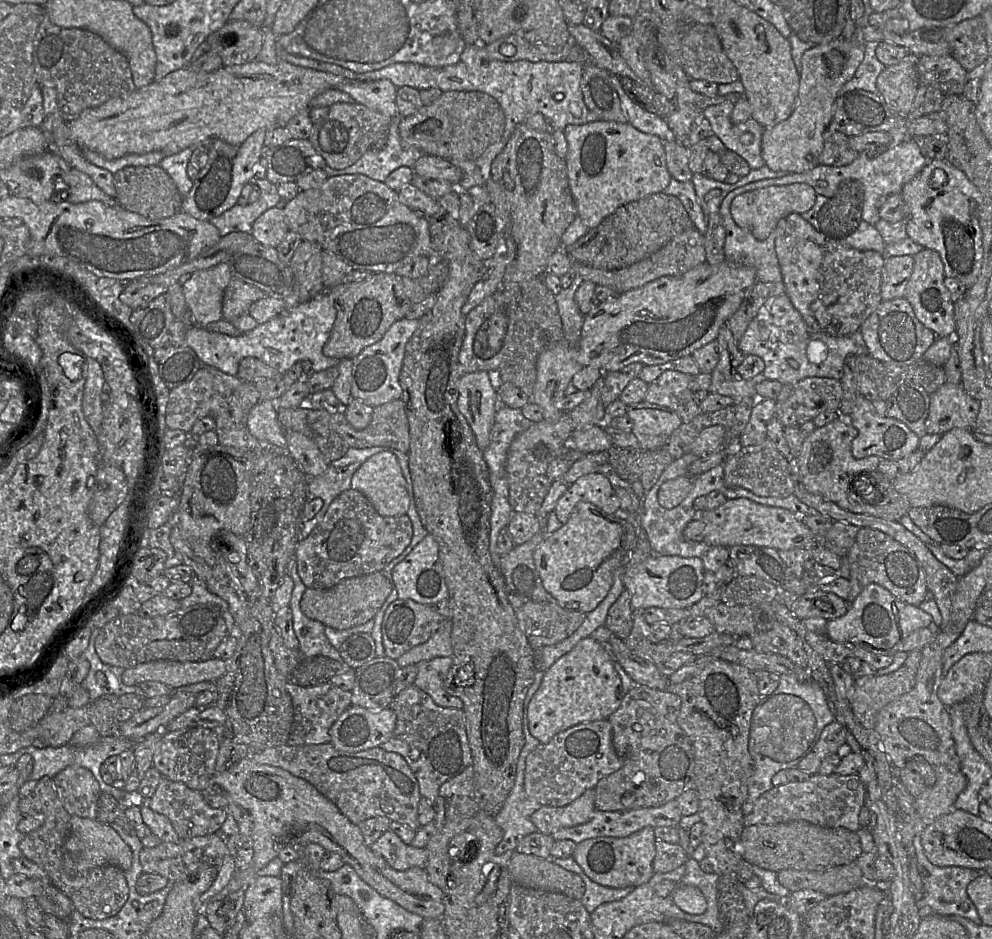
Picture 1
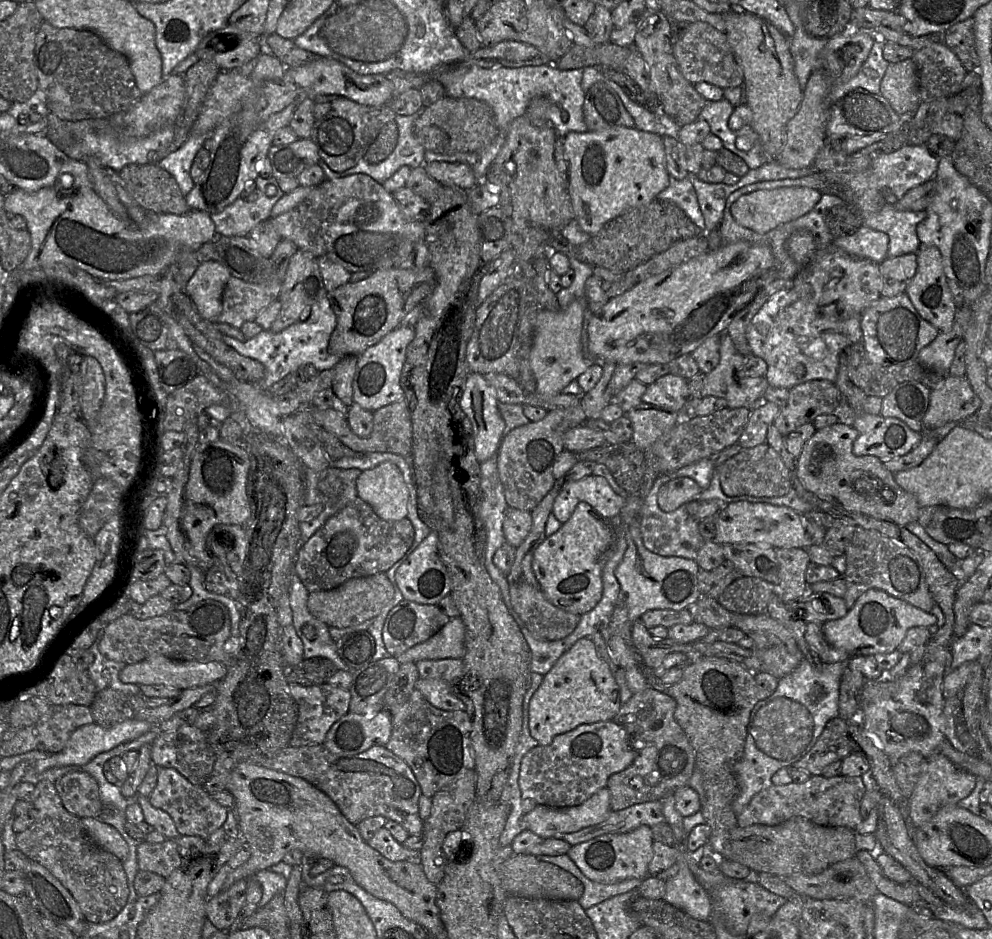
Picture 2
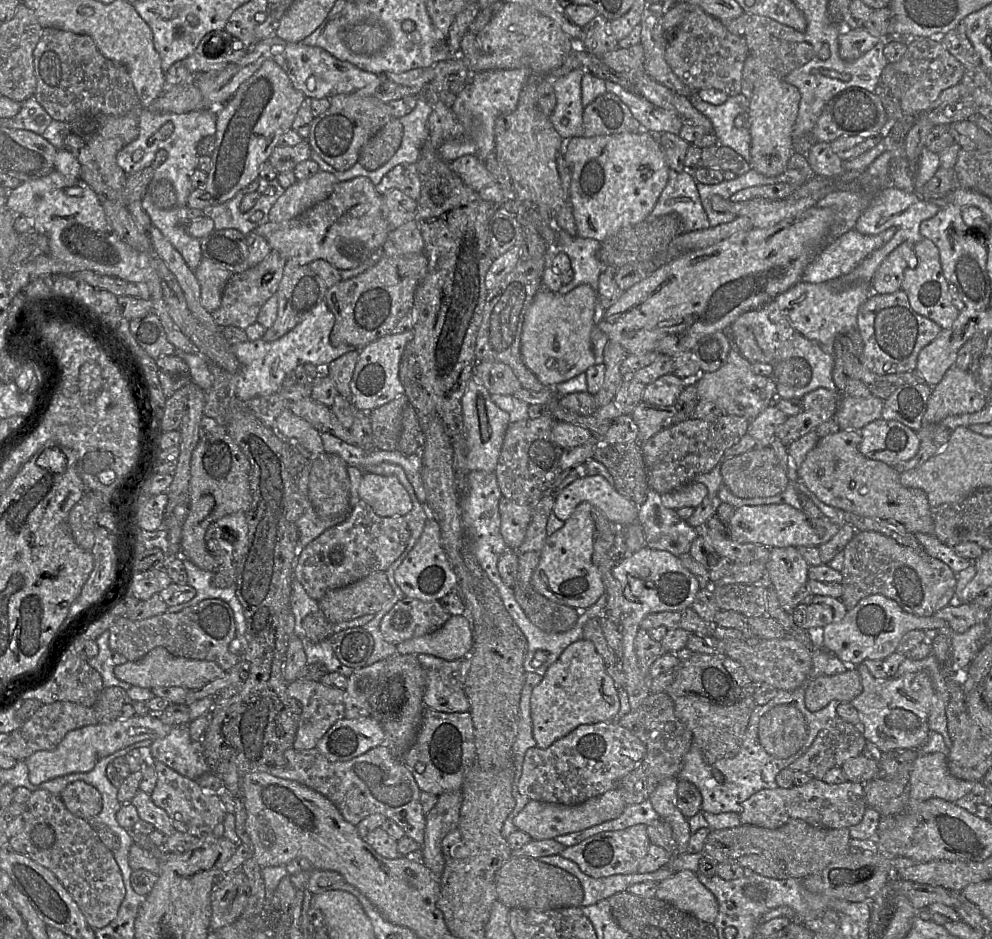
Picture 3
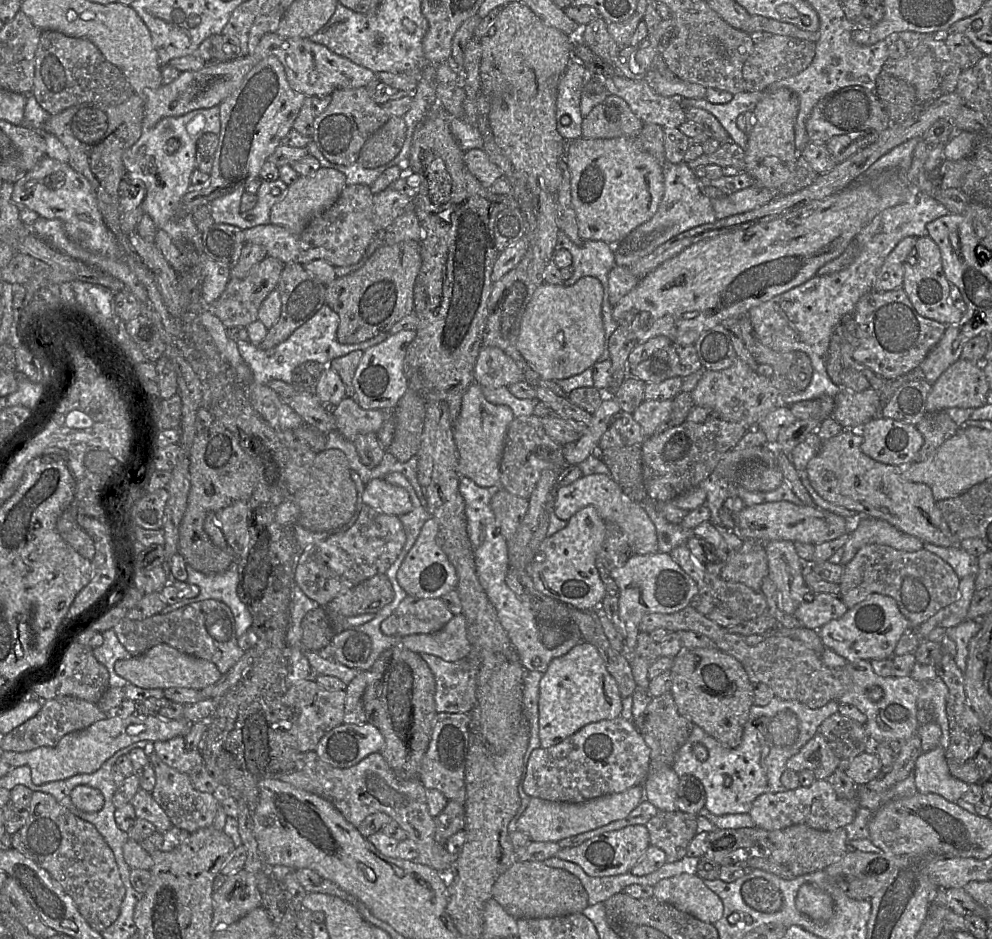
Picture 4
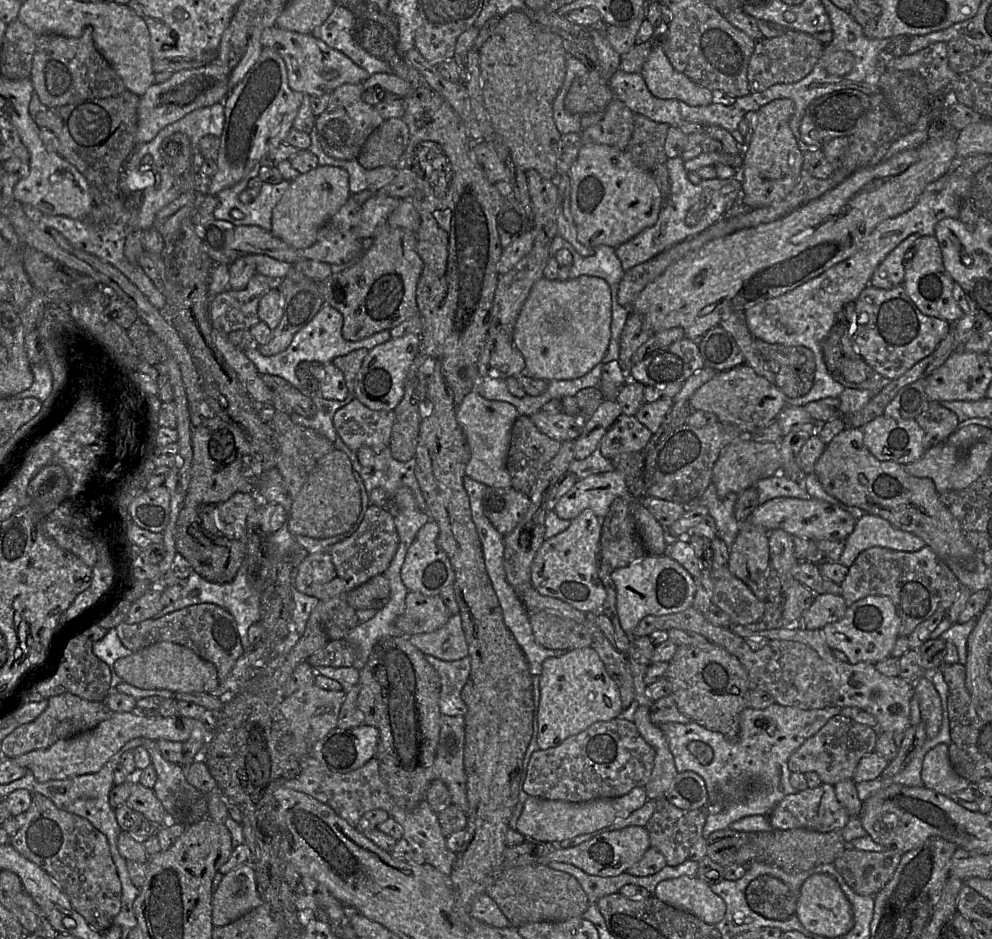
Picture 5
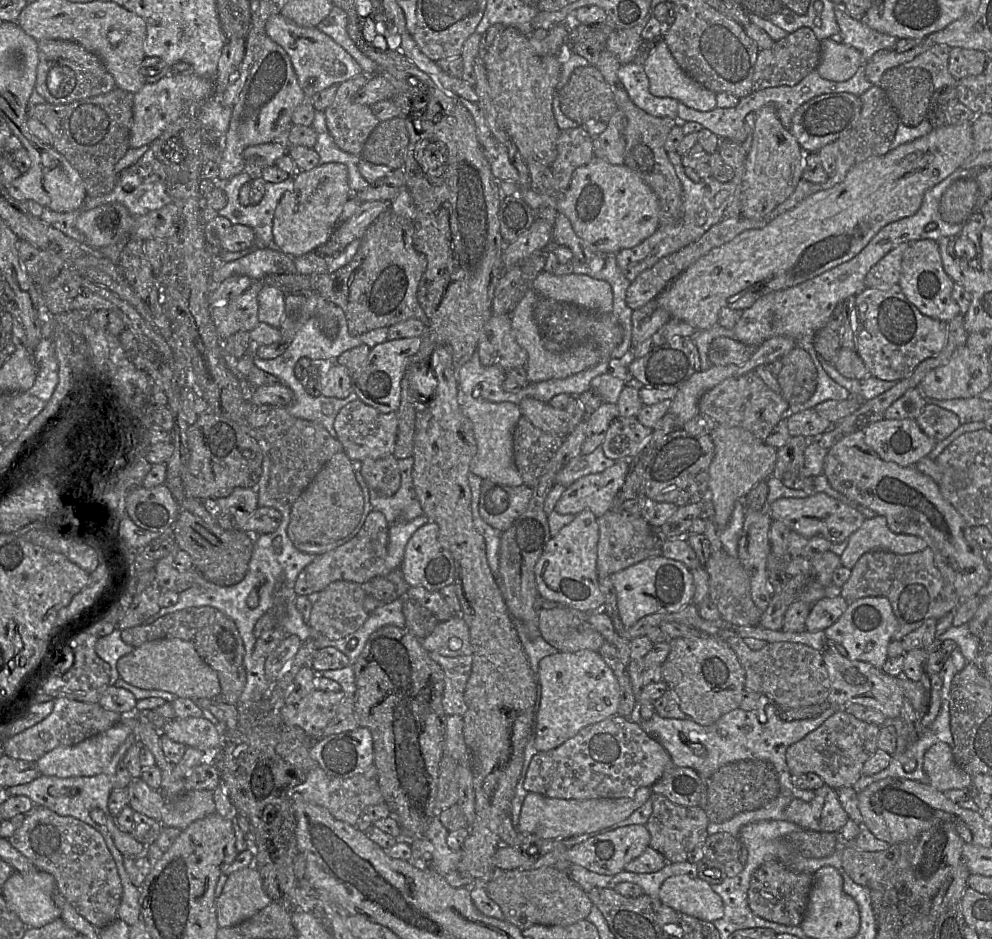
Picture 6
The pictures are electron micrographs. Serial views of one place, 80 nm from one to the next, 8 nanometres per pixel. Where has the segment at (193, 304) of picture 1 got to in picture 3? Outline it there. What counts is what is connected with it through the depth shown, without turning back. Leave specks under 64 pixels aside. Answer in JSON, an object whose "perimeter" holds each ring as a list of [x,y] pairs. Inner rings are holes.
{"perimeter":[[[202,258],[195,270],[200,284],[201,305],[213,312],[220,307],[223,290],[232,273],[207,258]]]}

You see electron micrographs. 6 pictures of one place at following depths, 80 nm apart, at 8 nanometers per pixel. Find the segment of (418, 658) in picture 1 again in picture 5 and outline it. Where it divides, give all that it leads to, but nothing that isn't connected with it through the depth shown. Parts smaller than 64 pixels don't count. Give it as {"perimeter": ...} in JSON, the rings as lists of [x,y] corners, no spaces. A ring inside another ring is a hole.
{"perimeter":[[[460,614],[451,615],[445,625],[431,633],[414,634],[408,639],[424,655],[443,661],[459,660],[469,654]]]}

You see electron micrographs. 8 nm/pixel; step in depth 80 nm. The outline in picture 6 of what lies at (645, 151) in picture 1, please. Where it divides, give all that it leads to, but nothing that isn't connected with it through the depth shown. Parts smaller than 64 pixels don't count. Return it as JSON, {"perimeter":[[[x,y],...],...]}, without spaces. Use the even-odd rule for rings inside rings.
{"perimeter":[[[594,156],[594,158],[584,166],[581,166],[575,170],[570,183],[569,188],[560,195],[543,195],[535,192],[533,189],[519,189],[512,195],[514,197],[520,197],[524,200],[527,205],[534,211],[537,211],[541,207],[555,207],[558,213],[563,213],[571,222],[571,225],[579,238],[581,238],[587,247],[596,254],[607,254],[614,253],[617,254],[620,250],[626,248],[633,248],[644,241],[646,238],[650,237],[659,227],[659,203],[656,194],[653,190],[628,166],[623,165],[613,165],[604,159]]]}

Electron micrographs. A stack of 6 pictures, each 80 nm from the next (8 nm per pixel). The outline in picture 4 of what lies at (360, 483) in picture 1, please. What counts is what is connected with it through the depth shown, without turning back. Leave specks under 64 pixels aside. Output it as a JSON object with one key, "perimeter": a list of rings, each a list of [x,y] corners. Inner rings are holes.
{"perimeter":[[[372,479],[365,484],[362,500],[364,504],[388,515],[401,516],[411,510],[408,492],[385,479]]]}

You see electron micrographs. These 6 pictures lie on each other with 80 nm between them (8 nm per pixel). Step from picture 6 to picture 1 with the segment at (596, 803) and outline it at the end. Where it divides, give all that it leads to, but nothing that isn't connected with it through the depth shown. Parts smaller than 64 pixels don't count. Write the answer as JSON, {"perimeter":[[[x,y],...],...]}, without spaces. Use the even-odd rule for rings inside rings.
{"perimeter":[[[588,789],[564,807],[542,806],[532,814],[531,821],[538,832],[551,835],[558,829],[586,823],[595,811],[595,790]]]}

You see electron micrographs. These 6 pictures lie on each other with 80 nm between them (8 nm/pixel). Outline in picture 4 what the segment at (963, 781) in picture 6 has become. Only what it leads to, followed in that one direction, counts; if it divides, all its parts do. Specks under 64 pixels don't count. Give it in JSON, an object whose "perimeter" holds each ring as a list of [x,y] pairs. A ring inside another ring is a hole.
{"perimeter":[[[940,745],[918,757],[913,774],[918,793],[935,793],[953,803],[961,799],[971,785],[950,774],[946,749]]]}

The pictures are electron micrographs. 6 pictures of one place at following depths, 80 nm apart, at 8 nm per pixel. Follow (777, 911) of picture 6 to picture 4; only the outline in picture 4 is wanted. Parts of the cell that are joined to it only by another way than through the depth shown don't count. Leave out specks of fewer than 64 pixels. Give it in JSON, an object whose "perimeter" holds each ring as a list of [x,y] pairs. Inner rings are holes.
{"perimeter":[[[753,879],[741,888],[741,896],[745,903],[754,910],[773,913],[782,905],[780,891],[764,879]]]}

